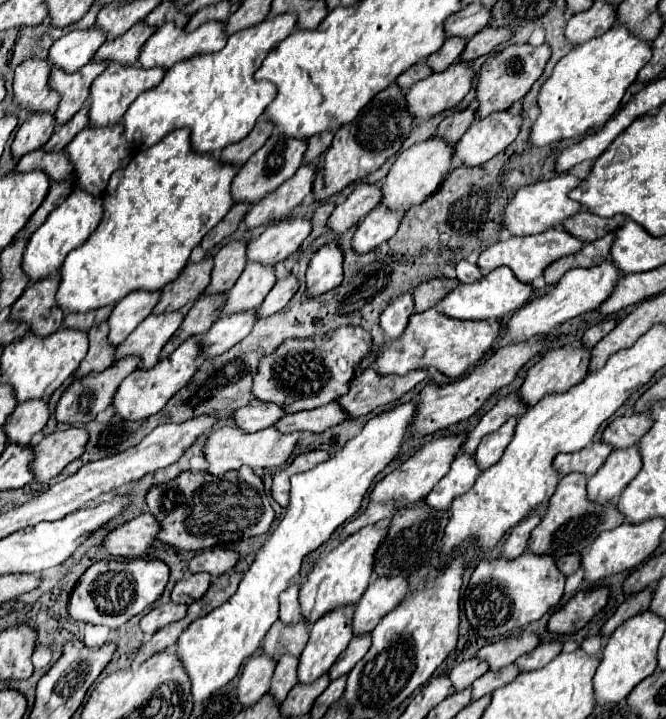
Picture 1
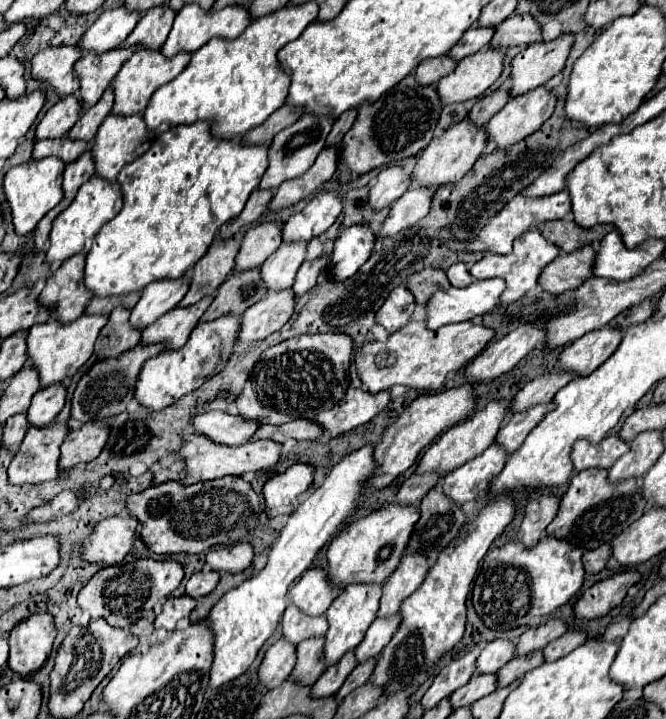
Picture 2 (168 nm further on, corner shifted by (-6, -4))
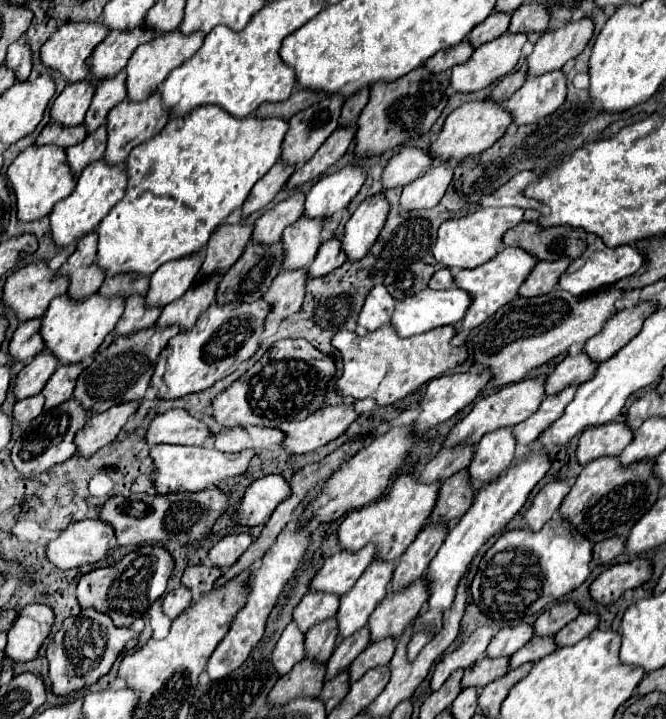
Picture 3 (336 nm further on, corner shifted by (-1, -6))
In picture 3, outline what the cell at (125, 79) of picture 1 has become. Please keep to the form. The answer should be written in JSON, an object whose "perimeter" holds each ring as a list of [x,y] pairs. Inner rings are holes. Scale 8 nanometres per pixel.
{"perimeter":[[[173,30],[169,34],[157,36],[151,42],[139,46],[133,56],[129,58],[125,72],[127,72],[127,98],[133,102],[141,102],[147,100],[149,96],[153,96],[159,90],[159,82],[163,82],[171,70],[175,70],[177,66],[185,64],[189,58],[195,56],[195,52],[201,48],[203,44],[203,34],[195,32],[191,36],[183,36],[179,30]]]}

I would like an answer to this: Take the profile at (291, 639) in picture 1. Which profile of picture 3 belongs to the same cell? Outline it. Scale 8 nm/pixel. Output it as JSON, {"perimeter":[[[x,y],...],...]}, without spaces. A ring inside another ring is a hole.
{"perimeter":[[[323,592],[305,594],[297,604],[297,610],[293,610],[293,622],[299,624],[301,632],[307,632],[313,624],[333,618],[337,614],[337,608],[339,608],[339,596]]]}

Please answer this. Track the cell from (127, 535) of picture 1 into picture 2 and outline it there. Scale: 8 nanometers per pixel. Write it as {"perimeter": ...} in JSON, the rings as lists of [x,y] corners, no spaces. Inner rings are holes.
{"perimeter":[[[126,514],[104,518],[102,522],[98,522],[94,526],[92,534],[88,536],[88,544],[84,544],[80,550],[80,556],[86,562],[98,562],[98,564],[114,566],[114,564],[120,564],[124,560],[124,556],[132,550],[134,540],[136,540],[136,520],[134,518],[130,518]]]}

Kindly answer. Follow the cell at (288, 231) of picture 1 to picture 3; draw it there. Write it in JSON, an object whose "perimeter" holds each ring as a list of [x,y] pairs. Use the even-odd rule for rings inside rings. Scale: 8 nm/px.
{"perimeter":[[[345,166],[313,184],[305,200],[305,218],[327,220],[335,212],[347,208],[351,198],[365,182],[365,172],[359,166]]]}

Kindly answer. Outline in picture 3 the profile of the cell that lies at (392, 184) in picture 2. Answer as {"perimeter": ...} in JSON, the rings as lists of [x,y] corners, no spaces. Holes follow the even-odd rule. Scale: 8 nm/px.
{"perimeter":[[[413,146],[399,148],[399,152],[389,160],[389,164],[381,174],[383,190],[407,186],[409,182],[423,176],[431,168],[431,164],[433,164],[433,158],[429,156],[427,148],[423,150]]]}

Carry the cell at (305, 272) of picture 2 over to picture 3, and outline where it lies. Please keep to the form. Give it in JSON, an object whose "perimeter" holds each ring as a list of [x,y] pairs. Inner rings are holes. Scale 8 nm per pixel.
{"perimeter":[[[327,240],[325,244],[321,244],[315,260],[309,264],[307,268],[307,276],[309,278],[319,278],[329,274],[331,270],[339,268],[343,262],[347,260],[343,248],[341,248],[341,240]]]}

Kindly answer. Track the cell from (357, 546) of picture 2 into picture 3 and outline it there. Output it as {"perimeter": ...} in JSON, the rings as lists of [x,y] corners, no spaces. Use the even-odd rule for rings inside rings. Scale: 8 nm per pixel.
{"perimeter":[[[413,474],[399,476],[385,498],[379,498],[377,502],[353,510],[345,516],[345,520],[337,530],[339,546],[347,552],[359,552],[361,548],[373,542],[377,560],[385,560],[385,562],[397,560],[407,550],[407,546],[415,540],[419,530],[425,526],[429,510],[433,510],[433,504],[437,500],[437,488],[439,484],[417,482]]]}

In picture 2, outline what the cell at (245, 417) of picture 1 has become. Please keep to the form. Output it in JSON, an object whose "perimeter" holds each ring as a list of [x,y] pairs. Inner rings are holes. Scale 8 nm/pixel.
{"perimeter":[[[204,412],[190,420],[196,434],[206,436],[212,442],[224,446],[240,446],[252,438],[258,424],[246,422],[244,418],[230,416],[226,412]]]}

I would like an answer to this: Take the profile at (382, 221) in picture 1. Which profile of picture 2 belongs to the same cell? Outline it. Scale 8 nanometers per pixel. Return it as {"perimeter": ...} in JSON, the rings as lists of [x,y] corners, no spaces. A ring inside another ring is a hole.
{"perimeter":[[[426,186],[410,188],[404,192],[390,208],[388,218],[382,224],[382,236],[392,236],[404,230],[406,226],[414,226],[414,222],[422,220],[430,212],[430,202],[434,198],[434,190]]]}

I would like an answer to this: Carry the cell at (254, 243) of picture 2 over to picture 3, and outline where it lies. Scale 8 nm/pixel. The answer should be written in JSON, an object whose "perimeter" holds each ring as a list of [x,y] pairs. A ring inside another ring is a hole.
{"perimeter":[[[293,194],[291,198],[283,200],[275,208],[267,210],[253,226],[253,244],[277,244],[281,240],[283,230],[297,222],[299,216],[303,214],[303,204],[305,196],[303,194]]]}

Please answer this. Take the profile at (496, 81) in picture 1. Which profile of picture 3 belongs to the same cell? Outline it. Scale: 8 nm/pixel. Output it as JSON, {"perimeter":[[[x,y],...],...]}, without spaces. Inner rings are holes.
{"perimeter":[[[589,18],[561,26],[559,30],[545,32],[533,52],[527,56],[527,76],[539,76],[561,70],[563,64],[583,52],[593,36],[593,22]]]}

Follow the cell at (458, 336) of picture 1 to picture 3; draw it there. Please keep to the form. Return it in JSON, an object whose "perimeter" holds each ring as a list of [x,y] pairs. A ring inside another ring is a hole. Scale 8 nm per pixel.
{"perimeter":[[[391,324],[367,332],[365,336],[359,336],[349,330],[341,330],[333,338],[333,346],[341,352],[343,358],[343,374],[337,380],[337,390],[343,396],[351,396],[355,400],[375,398],[377,404],[381,406],[395,404],[397,400],[417,392],[429,380],[439,378],[441,374],[453,370],[455,366],[463,364],[469,358],[467,344],[459,344],[459,346],[451,344],[455,336],[457,330],[453,326],[441,326],[411,338],[397,336]]]}

